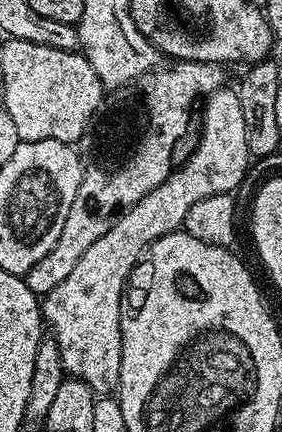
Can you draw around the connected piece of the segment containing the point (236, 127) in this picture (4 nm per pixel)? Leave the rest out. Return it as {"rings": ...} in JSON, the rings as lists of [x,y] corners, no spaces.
{"rings":[[[224,87],[216,93],[210,93],[202,102],[203,130],[199,133],[199,142],[191,153],[191,158],[183,166],[176,168],[149,195],[145,195],[129,209],[124,209],[115,218],[115,224],[77,259],[77,267],[63,282],[57,283],[53,291],[45,294],[41,301],[41,312],[50,336],[54,337],[61,351],[61,363],[64,374],[78,377],[84,381],[96,395],[111,395],[119,388],[121,375],[121,299],[129,278],[136,272],[135,264],[146,254],[157,238],[166,233],[176,232],[186,222],[189,207],[207,199],[209,195],[222,193],[234,194],[235,188],[243,181],[247,173],[247,164],[253,161],[249,143],[245,143],[245,115],[241,111],[241,99],[234,88]]]}

